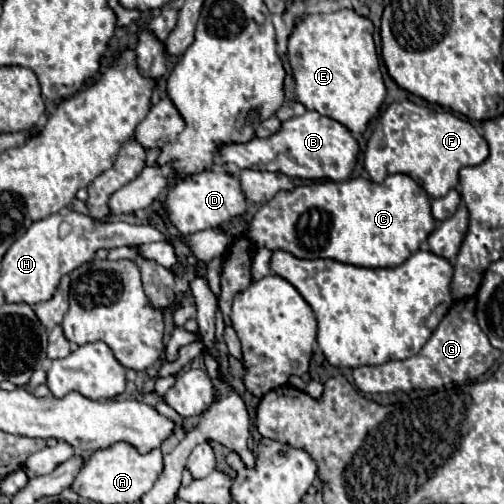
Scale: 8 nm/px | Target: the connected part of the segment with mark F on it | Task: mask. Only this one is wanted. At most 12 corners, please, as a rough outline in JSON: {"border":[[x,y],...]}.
{"border":[[392,103],[364,167],[406,173],[430,197],[480,165],[488,143],[466,119]]}

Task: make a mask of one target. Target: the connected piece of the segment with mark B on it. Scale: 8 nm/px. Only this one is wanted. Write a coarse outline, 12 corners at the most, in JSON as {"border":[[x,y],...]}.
{"border":[[316,111],[218,157],[298,179],[350,179],[350,131]]}

